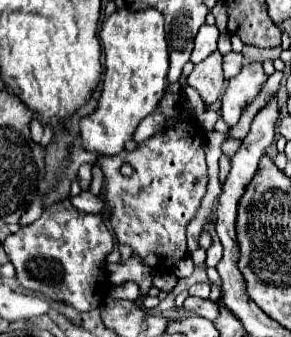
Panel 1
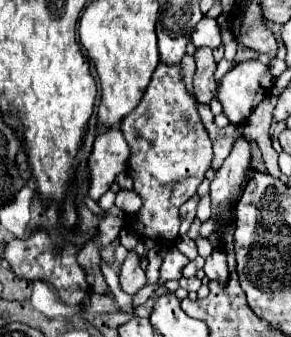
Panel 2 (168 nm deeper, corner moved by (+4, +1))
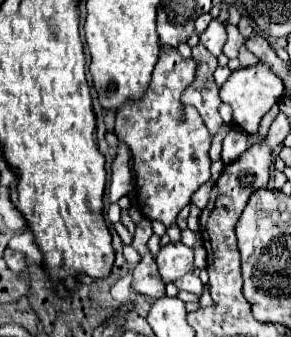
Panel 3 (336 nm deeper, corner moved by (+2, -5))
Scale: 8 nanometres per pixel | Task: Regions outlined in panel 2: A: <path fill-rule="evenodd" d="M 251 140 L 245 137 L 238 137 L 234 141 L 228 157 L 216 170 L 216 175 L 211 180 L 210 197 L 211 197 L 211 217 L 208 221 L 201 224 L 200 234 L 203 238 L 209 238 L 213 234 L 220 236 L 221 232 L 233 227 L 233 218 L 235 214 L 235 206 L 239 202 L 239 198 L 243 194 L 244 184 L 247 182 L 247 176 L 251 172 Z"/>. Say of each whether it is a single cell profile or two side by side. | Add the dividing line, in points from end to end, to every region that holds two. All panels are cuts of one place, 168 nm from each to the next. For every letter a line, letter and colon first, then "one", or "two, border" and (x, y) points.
A: one

